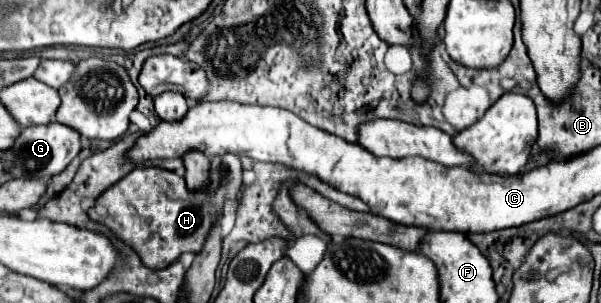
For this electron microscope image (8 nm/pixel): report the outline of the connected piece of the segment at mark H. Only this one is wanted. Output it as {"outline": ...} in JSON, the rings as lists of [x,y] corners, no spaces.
{"outline":[[[234,154],[212,158],[210,186],[200,192],[188,192],[182,176],[154,168],[138,166],[132,174],[124,176],[116,186],[110,186],[96,204],[88,210],[88,216],[110,228],[124,244],[136,250],[142,264],[152,270],[162,270],[176,262],[184,252],[200,252],[208,230],[228,198],[238,198],[242,192],[242,166]]]}

